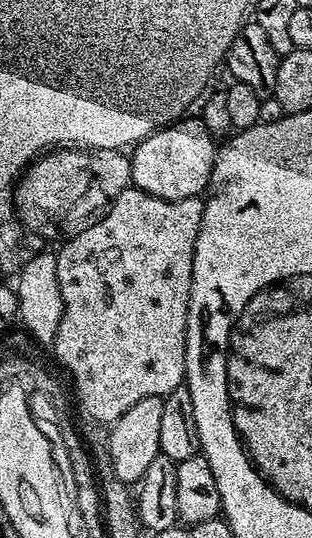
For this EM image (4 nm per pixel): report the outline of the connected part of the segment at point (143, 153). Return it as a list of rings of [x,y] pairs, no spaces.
[[[198,116],[182,119],[158,129],[130,150],[131,185],[157,199],[176,201],[206,194],[215,162],[216,138],[209,135]]]

